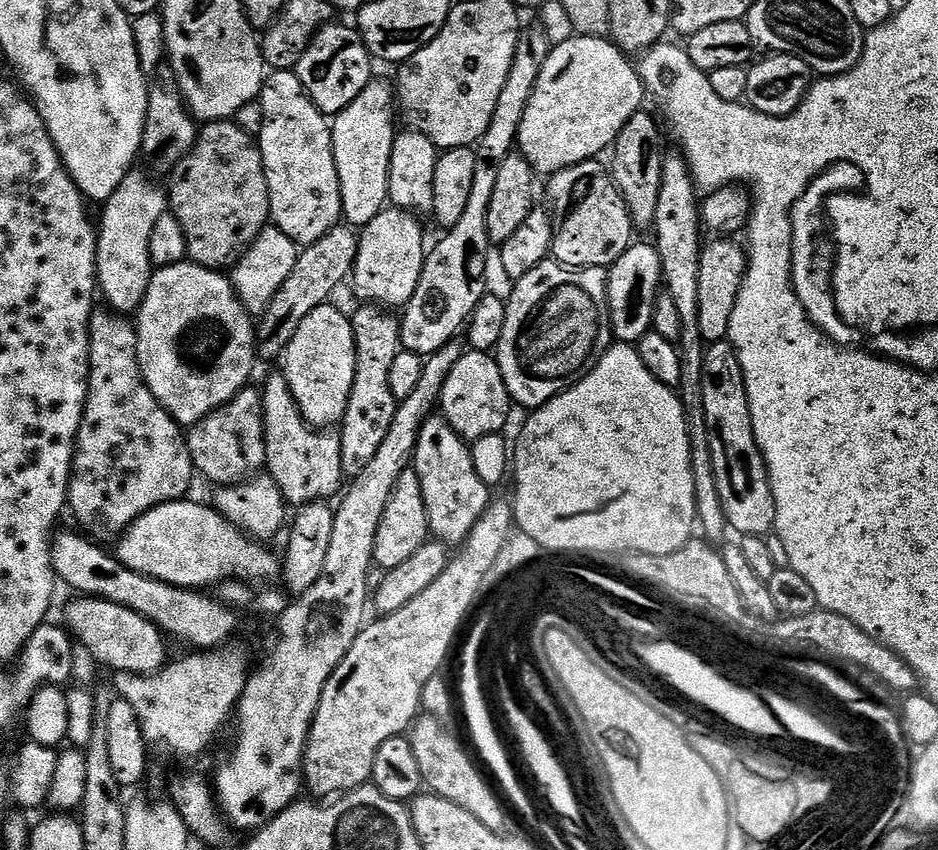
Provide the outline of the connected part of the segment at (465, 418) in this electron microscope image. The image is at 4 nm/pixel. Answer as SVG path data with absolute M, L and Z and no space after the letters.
M468 350L456 363L454 370L450 370L438 408L439 411L444 411L443 419L459 434L460 439L471 442L486 434L505 431L508 404L510 405L508 387L503 374L500 373L500 363L496 361L495 355Z

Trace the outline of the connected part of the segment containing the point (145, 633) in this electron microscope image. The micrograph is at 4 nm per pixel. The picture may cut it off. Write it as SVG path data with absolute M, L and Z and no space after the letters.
M76 598L73 604L65 606L64 620L73 641L88 648L101 667L112 668L114 672L147 674L159 671L165 663L161 631L133 608L99 598Z

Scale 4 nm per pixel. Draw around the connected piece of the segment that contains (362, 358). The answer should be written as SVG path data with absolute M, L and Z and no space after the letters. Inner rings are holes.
M364 302L356 313L351 313L352 333L356 347L354 386L350 390L350 402L346 402L346 414L338 428L340 452L344 475L355 478L378 452L382 438L394 422L398 403L394 390L390 390L390 366L402 351L400 343L400 316L395 311L373 302Z

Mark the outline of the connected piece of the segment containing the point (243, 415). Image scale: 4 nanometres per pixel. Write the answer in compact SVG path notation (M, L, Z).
M245 386L220 408L213 409L212 413L214 418L203 416L187 429L186 439L193 469L208 480L224 484L220 486L229 485L226 483L230 480L237 481L246 474L247 468L263 469L264 417L261 393L257 389L255 392L252 386Z

